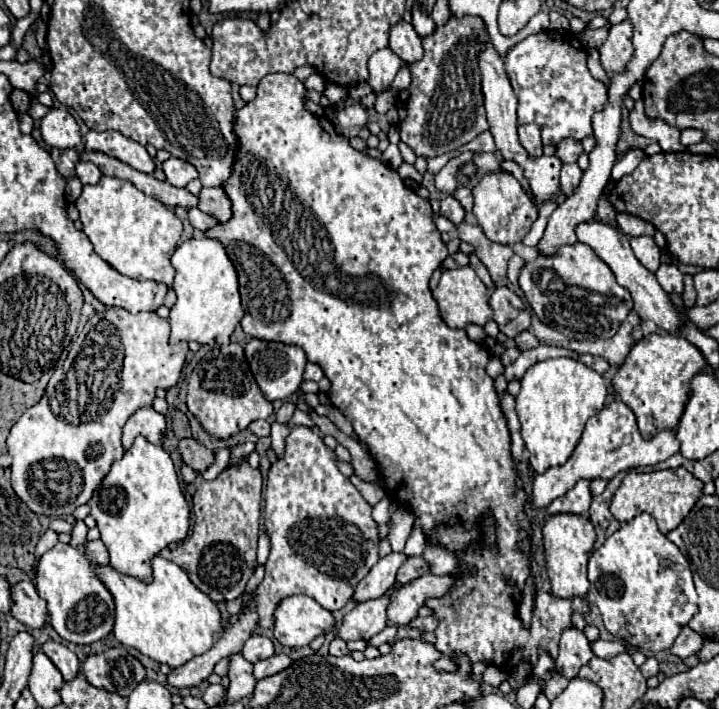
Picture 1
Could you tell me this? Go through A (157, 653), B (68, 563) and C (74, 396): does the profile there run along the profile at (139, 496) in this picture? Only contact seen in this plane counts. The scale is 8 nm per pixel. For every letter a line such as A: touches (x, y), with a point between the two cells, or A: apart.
A: touches (136, 576)
B: apart
C: touches (105, 475)

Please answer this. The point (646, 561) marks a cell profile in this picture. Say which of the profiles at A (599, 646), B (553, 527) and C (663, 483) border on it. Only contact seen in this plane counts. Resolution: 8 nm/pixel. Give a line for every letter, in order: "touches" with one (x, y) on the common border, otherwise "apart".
A: touches (624, 643)
B: touches (586, 572)
C: touches (651, 516)

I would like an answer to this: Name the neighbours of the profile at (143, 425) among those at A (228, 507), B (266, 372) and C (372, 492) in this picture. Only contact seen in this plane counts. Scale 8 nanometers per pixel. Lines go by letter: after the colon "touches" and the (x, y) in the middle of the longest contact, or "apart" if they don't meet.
A: apart
B: apart
C: apart

